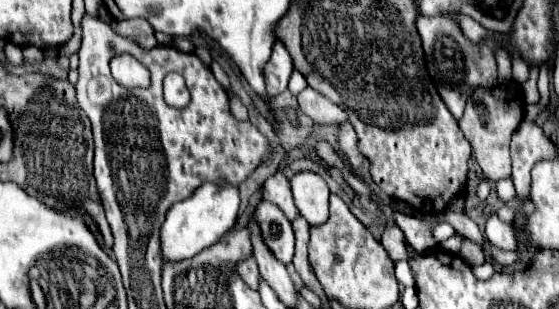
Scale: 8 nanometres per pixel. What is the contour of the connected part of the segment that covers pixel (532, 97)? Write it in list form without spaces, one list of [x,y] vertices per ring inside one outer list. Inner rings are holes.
[[[531,67],[529,79],[522,84],[525,102],[527,104],[536,104],[540,100],[540,94],[537,87],[538,76],[539,69],[536,67]]]

